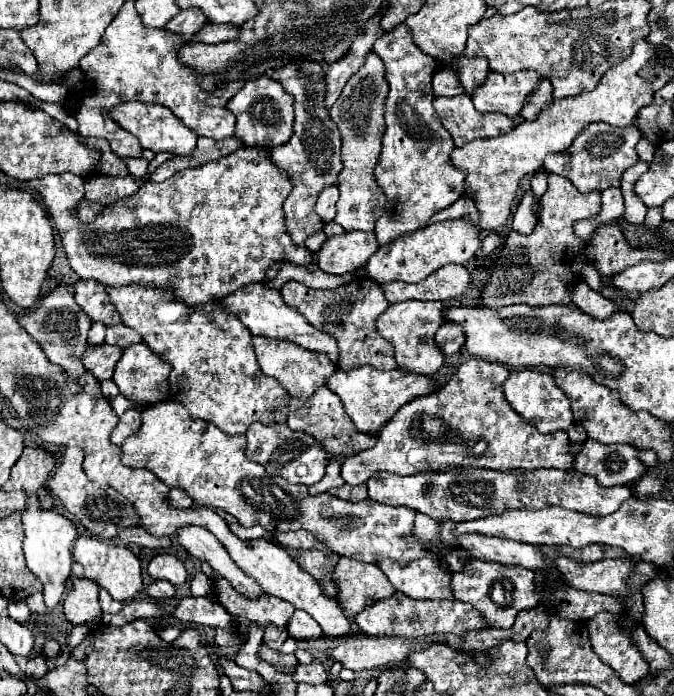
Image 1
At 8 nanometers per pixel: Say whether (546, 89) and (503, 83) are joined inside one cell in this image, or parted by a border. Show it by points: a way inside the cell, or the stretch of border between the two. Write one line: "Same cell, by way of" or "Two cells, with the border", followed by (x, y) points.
Two cells, with the border (521, 119), (526, 99), (537, 88), (542, 77)

